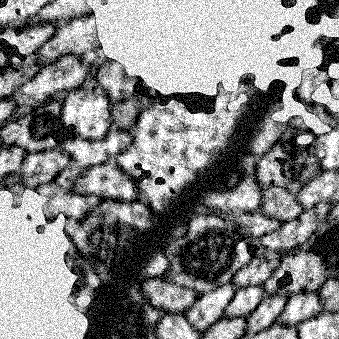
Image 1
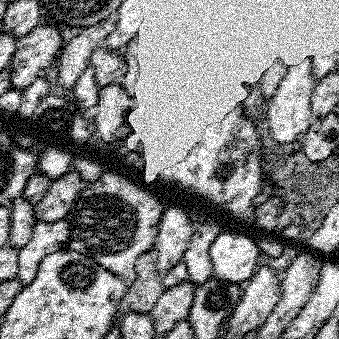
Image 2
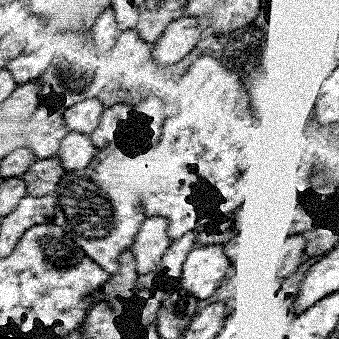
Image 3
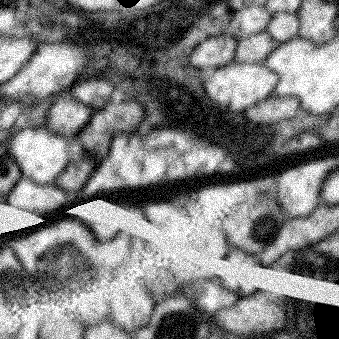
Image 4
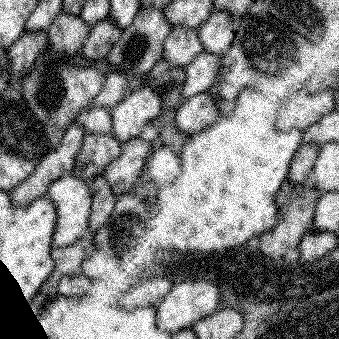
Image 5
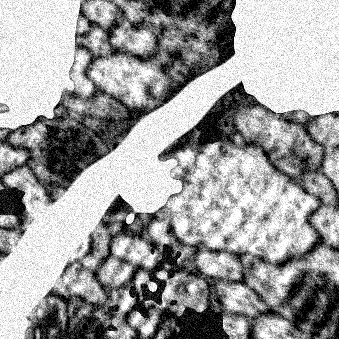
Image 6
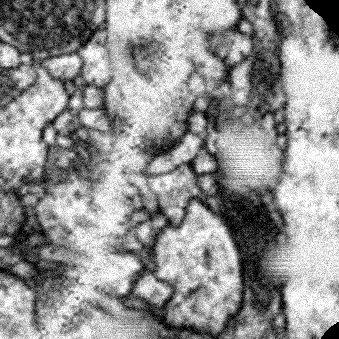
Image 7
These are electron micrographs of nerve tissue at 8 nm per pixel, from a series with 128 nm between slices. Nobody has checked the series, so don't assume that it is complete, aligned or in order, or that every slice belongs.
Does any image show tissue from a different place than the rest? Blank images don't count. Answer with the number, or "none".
7

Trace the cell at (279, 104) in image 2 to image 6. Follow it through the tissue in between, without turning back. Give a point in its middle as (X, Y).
(136, 84)

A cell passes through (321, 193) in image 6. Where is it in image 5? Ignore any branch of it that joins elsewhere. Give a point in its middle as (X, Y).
(301, 167)

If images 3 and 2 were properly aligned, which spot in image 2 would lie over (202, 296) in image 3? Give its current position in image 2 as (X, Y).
(232, 294)

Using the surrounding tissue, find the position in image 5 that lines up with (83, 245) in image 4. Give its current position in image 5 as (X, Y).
(257, 90)

